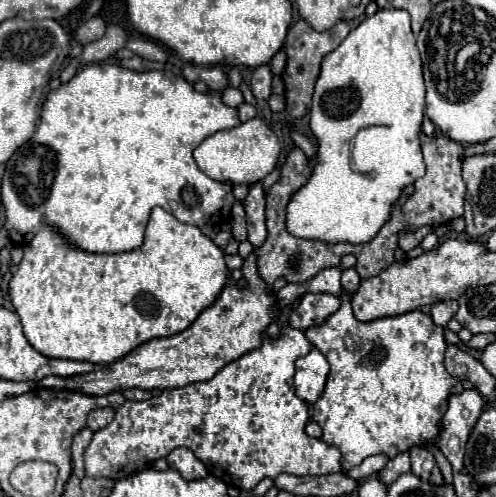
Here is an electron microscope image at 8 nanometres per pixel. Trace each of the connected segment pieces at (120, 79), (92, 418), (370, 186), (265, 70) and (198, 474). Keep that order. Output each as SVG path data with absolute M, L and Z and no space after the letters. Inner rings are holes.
M92 63L86 65L78 75L74 75L68 83L60 85L56 91L50 91L46 97L46 103L42 107L42 117L40 117L40 125L34 133L34 137L30 141L26 141L20 149L16 149L16 153L8 159L6 163L6 173L4 173L4 181L2 181L2 203L6 209L6 229L10 239L16 245L26 245L26 239L32 239L32 235L38 233L42 223L54 225L60 229L60 233L78 249L84 251L92 251L92 253L122 253L122 251L132 251L138 249L144 241L144 229L150 217L150 211L158 205L164 211L172 213L178 221L182 223L190 223L196 227L204 227L208 223L220 223L230 219L232 213L232 205L234 205L234 195L232 195L232 185L226 181L214 181L208 175L204 175L194 157L192 151L210 135L218 133L218 131L226 131L226 129L234 129L240 125L238 119L238 109L228 107L222 101L222 93L220 91L206 91L206 93L198 93L192 83L188 83L184 77L174 75L172 71L130 71L124 69L120 65L114 63Z
M102 407L102 409L94 409L90 415L88 415L88 421L86 425L92 429L92 431L98 431L102 427L108 425L108 421L114 419L114 409L112 407Z
M380 9L372 17L364 19L338 49L328 53L322 61L320 77L314 91L314 101L310 109L310 129L318 139L316 167L310 181L290 199L286 207L286 227L294 237L318 239L326 243L366 243L374 239L380 227L390 217L392 203L400 197L402 189L414 183L426 173L426 165L418 141L420 125L424 117L426 88L422 79L422 61L416 47L416 39L410 29L410 15L402 9ZM384 125L398 135L404 133L404 143L394 145L394 167L384 169L356 169L352 159L354 137L360 129Z
M262 65L262 67L258 67L254 71L250 87L252 87L252 93L254 93L256 99L266 101L272 95L272 71L270 71L270 65Z
M178 447L174 449L168 457L166 457L168 465L176 471L180 471L180 475L188 481L196 481L196 479L204 479L208 475L204 463L200 463L196 459L196 455L188 449L188 447Z

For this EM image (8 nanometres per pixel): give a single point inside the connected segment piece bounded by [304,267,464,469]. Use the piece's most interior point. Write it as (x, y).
(387, 389)

